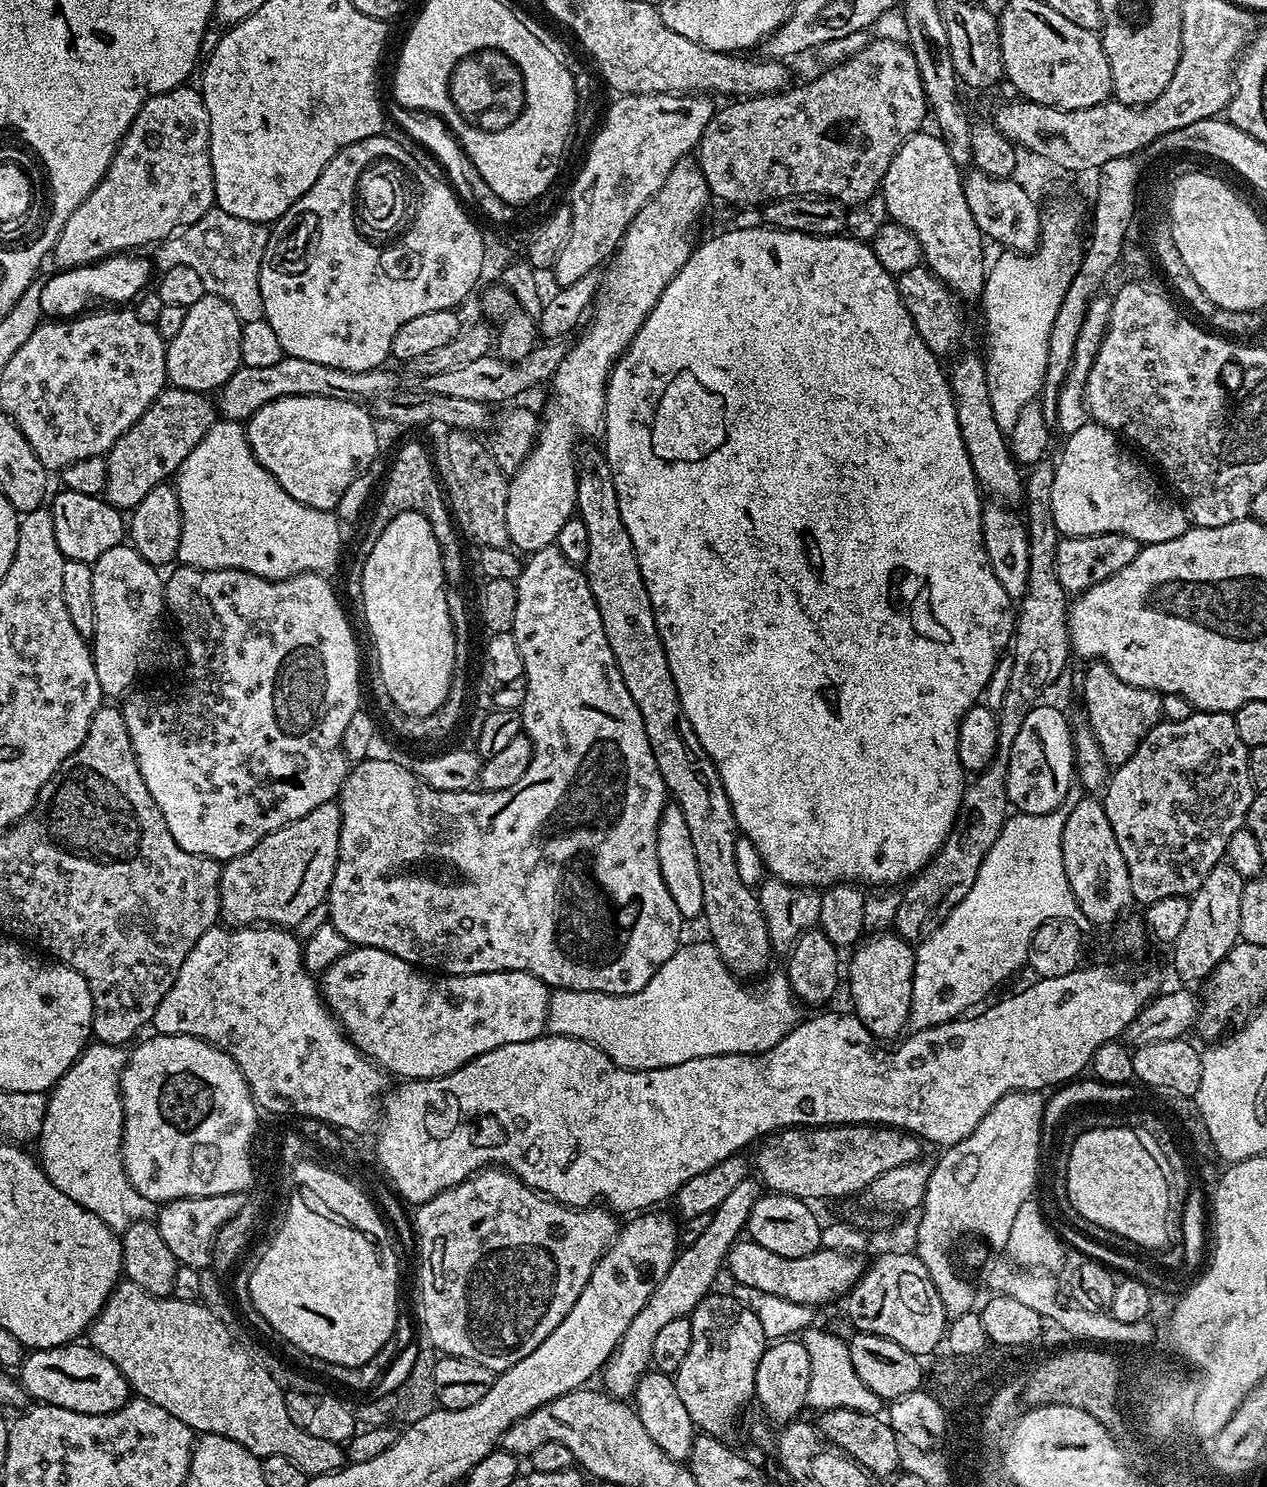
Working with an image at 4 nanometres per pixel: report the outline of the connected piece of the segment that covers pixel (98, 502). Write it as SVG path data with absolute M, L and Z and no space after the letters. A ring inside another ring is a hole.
M61 490L50 500L50 511L54 518L54 536L58 538L58 550L62 550L65 560L81 560L91 564L93 560L102 558L106 550L118 546L126 536L126 520L121 509L115 508L99 495L91 496Z

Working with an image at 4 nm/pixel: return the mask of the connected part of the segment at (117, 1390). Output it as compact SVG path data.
M84 1342L29 1351L18 1369L18 1379L33 1401L82 1414L117 1412L130 1399L130 1389L122 1370L118 1370L118 1366L97 1348Z

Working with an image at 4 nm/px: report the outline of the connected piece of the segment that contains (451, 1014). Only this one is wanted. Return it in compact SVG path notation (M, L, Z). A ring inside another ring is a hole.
M352 946L323 971L318 983L324 1003L339 1020L352 1045L362 1055L379 1064L385 1073L393 1072L400 1076L396 1078L404 1080L429 1080L445 1076L490 1050L498 1050L498 1046L510 1046L510 1042L530 1042L545 1035L548 1026L550 989L529 972L428 975L415 964L386 950Z

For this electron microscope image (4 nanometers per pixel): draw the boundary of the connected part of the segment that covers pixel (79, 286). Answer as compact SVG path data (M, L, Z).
M116 253L106 259L98 260L92 264L83 264L82 267L59 269L50 278L44 280L42 294L39 301L42 303L44 316L48 318L74 318L81 315L92 302L128 302L136 297L149 282L155 265L151 257L140 256L144 254Z

